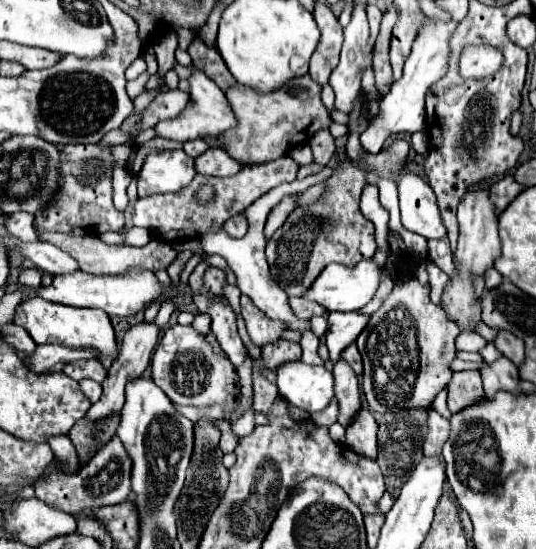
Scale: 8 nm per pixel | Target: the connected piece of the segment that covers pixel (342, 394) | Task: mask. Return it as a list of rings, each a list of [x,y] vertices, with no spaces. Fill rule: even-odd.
[[[338,360],[338,364],[334,364],[334,390],[336,390],[336,400],[340,406],[338,422],[344,428],[348,428],[354,416],[360,412],[362,400],[360,400],[356,374],[344,360]]]

